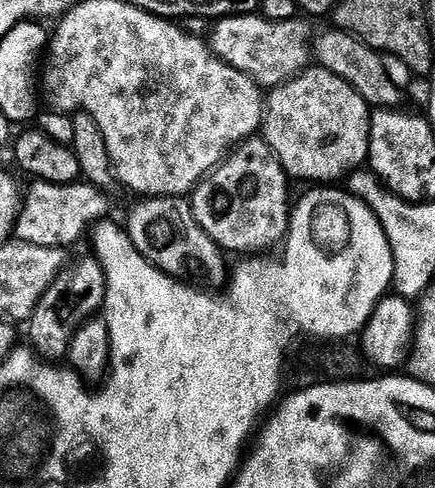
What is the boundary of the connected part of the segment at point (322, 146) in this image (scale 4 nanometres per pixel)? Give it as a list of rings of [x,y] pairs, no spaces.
[[[321,68],[310,69],[303,69],[273,87],[275,90],[266,98],[266,115],[260,118],[260,137],[270,146],[270,151],[291,179],[306,180],[310,182],[308,184],[330,184],[342,175],[349,175],[359,165],[366,149],[370,114],[366,99],[340,80],[340,76]]]

